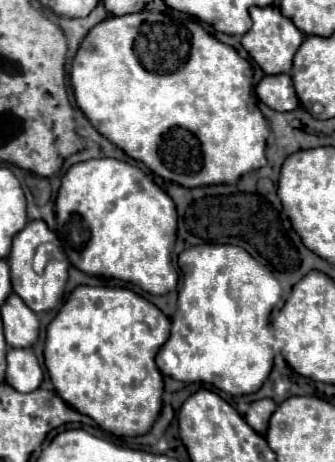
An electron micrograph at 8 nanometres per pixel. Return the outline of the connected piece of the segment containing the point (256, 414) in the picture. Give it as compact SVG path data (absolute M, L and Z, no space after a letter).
M261 399L261 401L255 401L255 403L251 403L251 407L249 407L247 415L245 415L245 421L247 421L259 435L265 435L269 417L273 415L275 407L277 407L277 405L275 405L273 399Z

